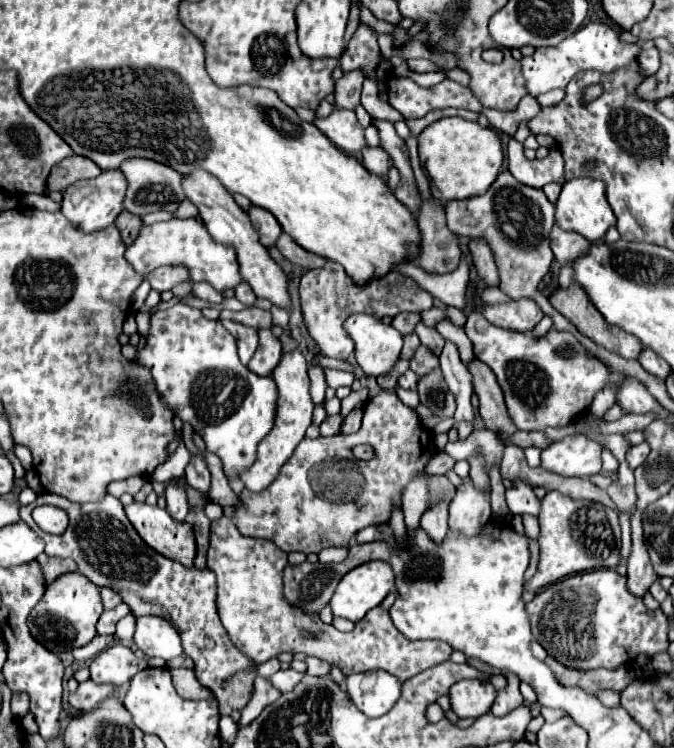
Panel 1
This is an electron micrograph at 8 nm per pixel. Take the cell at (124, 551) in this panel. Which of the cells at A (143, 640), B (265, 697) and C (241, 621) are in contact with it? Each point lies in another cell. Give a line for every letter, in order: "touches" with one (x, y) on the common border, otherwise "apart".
A: touches (170, 625)
B: touches (251, 693)
C: touches (222, 622)

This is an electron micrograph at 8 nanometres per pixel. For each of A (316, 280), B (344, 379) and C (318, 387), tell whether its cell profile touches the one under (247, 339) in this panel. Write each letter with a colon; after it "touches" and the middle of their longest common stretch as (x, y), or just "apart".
A: apart
B: apart
C: apart

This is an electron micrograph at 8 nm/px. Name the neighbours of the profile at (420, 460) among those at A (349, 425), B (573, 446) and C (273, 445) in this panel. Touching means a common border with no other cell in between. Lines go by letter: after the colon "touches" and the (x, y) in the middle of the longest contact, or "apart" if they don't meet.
A: touches (360, 426)
B: apart
C: touches (279, 470)

